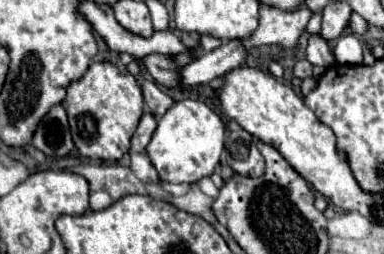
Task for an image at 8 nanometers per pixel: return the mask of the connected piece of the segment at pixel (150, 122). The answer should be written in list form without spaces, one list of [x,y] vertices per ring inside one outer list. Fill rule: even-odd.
[[[145,113],[139,121],[139,127],[137,127],[133,139],[131,139],[131,151],[145,151],[155,127],[157,127],[157,119],[153,117],[153,113]]]

